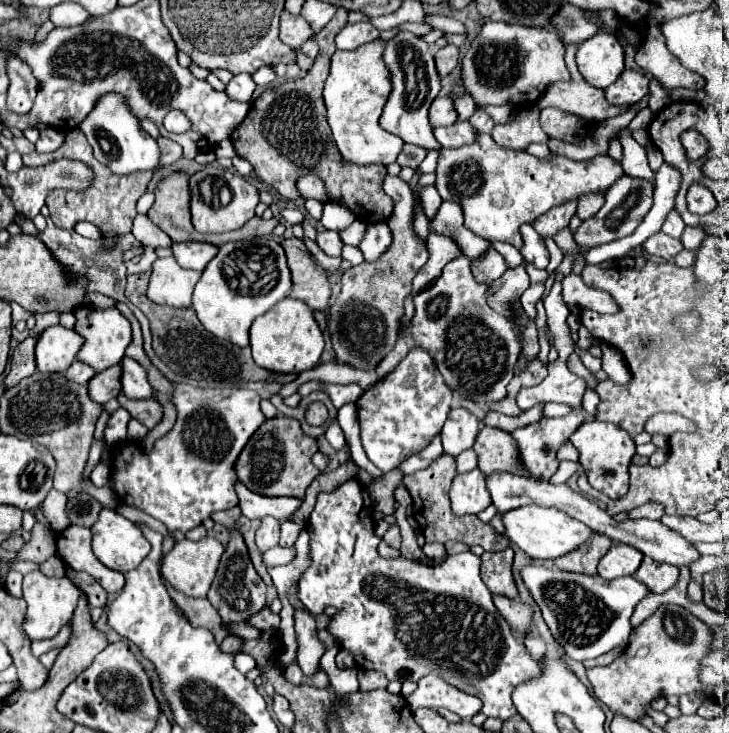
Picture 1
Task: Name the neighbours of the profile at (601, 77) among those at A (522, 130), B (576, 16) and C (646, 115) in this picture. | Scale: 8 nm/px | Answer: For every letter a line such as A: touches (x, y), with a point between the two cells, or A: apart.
A: apart
B: touches (587, 39)
C: apart

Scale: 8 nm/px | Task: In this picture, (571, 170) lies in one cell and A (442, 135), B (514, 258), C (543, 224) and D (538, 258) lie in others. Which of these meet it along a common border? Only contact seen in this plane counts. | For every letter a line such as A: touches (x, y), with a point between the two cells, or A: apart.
A: touches (461, 146)
B: touches (506, 242)
C: touches (554, 207)
D: touches (520, 232)

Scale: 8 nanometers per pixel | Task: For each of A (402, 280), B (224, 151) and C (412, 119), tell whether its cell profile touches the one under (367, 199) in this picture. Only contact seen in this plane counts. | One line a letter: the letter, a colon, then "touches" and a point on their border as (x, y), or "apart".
A: touches (389, 196)
B: touches (233, 146)
C: apart

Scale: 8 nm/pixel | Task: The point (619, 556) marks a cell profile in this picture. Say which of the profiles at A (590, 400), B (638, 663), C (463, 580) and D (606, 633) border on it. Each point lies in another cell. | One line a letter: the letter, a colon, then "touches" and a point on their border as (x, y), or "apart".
A: apart
B: apart
C: apart
D: touches (614, 578)

